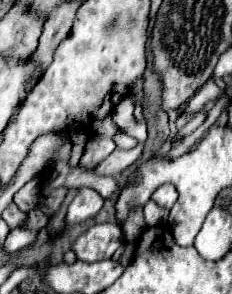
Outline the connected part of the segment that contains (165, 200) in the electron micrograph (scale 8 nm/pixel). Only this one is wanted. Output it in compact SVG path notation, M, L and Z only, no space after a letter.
M162 185L162 187L158 187L156 191L154 191L154 195L152 195L152 201L156 201L156 205L158 207L162 207L162 209L172 209L172 205L176 203L176 199L178 199L178 193L176 193L176 189L172 187L172 185Z

